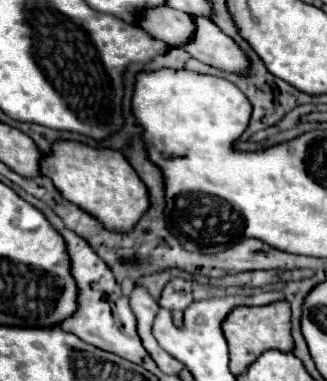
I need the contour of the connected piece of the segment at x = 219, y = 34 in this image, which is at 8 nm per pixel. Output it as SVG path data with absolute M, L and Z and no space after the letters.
M204 16L190 18L194 22L194 34L186 44L178 48L226 72L242 72L242 68L246 68L246 58L242 56L238 44L234 44L234 40L230 40L230 36L226 36L210 18Z

